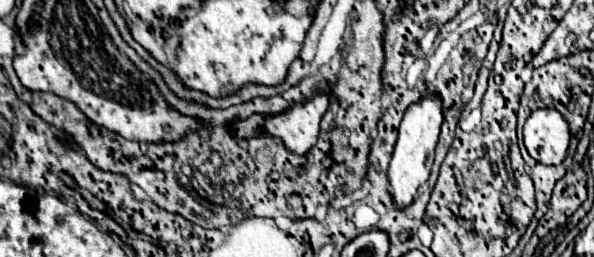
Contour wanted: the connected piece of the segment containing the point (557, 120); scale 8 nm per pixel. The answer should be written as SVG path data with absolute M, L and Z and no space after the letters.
M537 109L523 125L523 143L535 161L559 165L569 147L569 125L559 111Z

